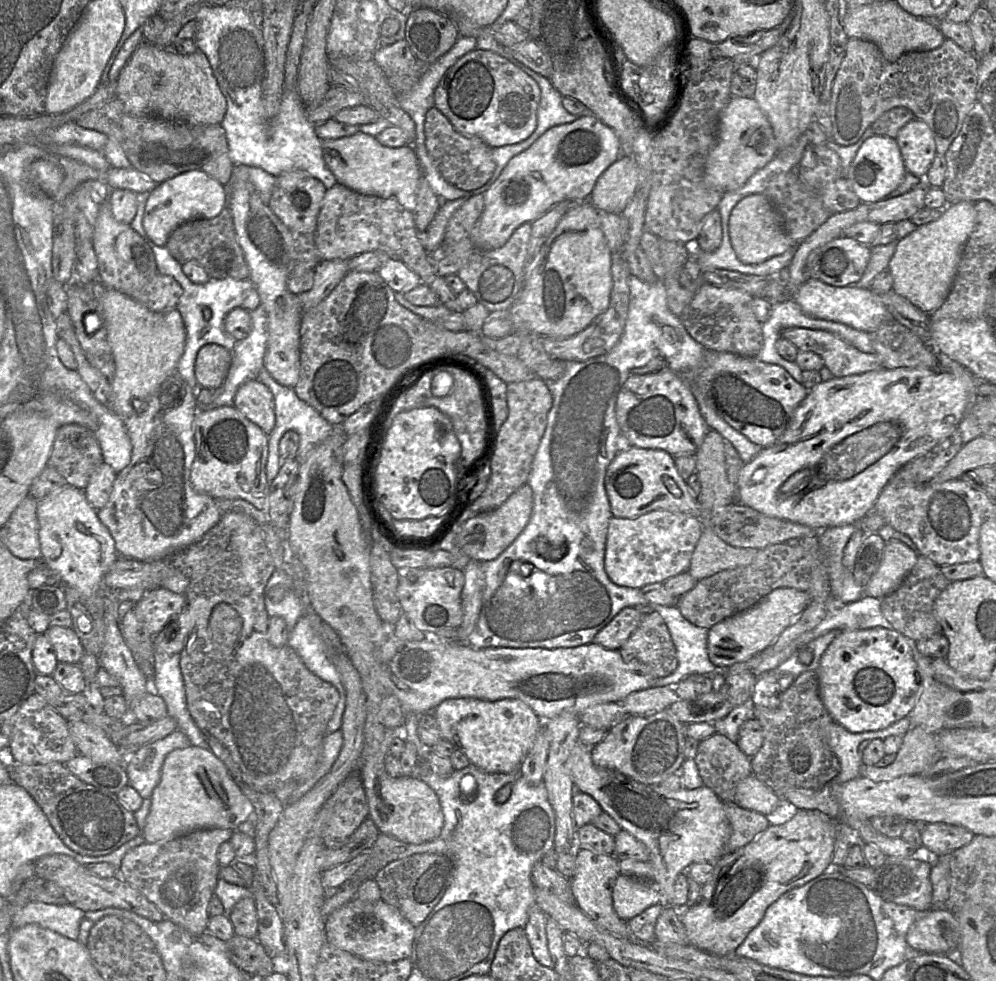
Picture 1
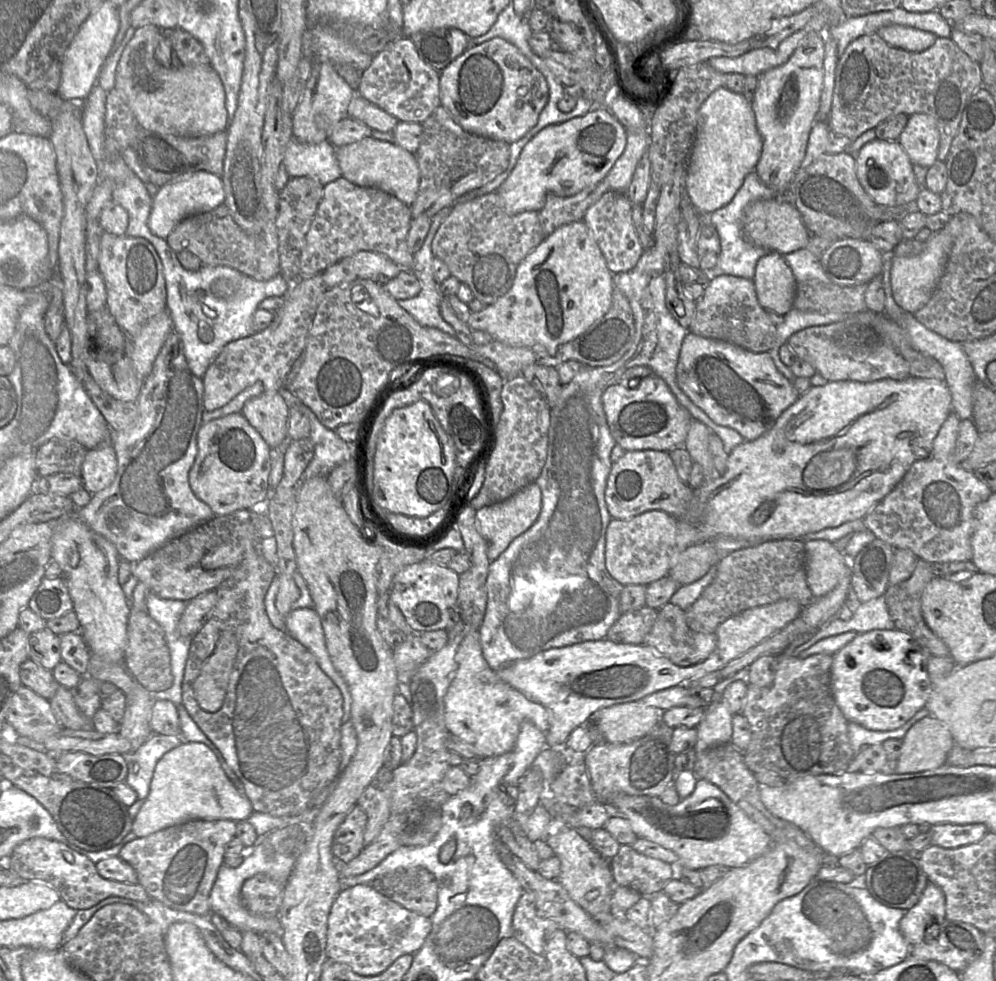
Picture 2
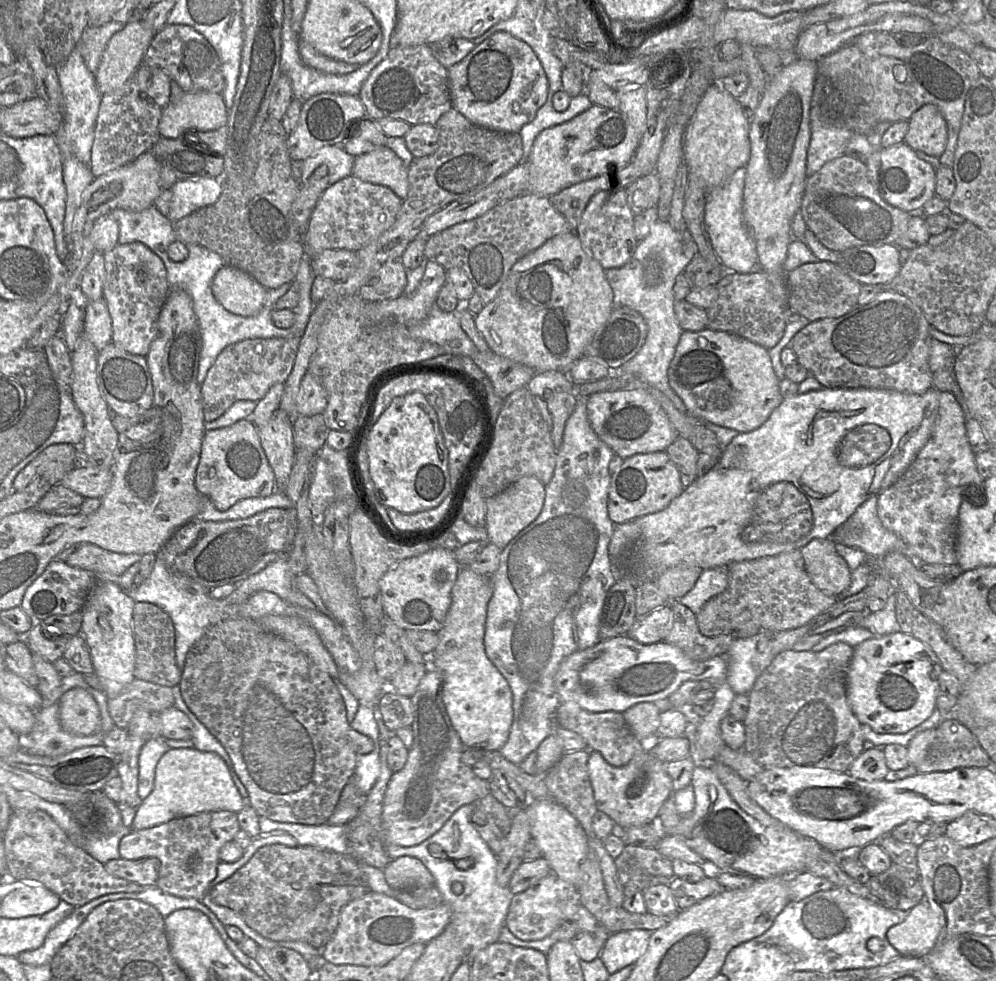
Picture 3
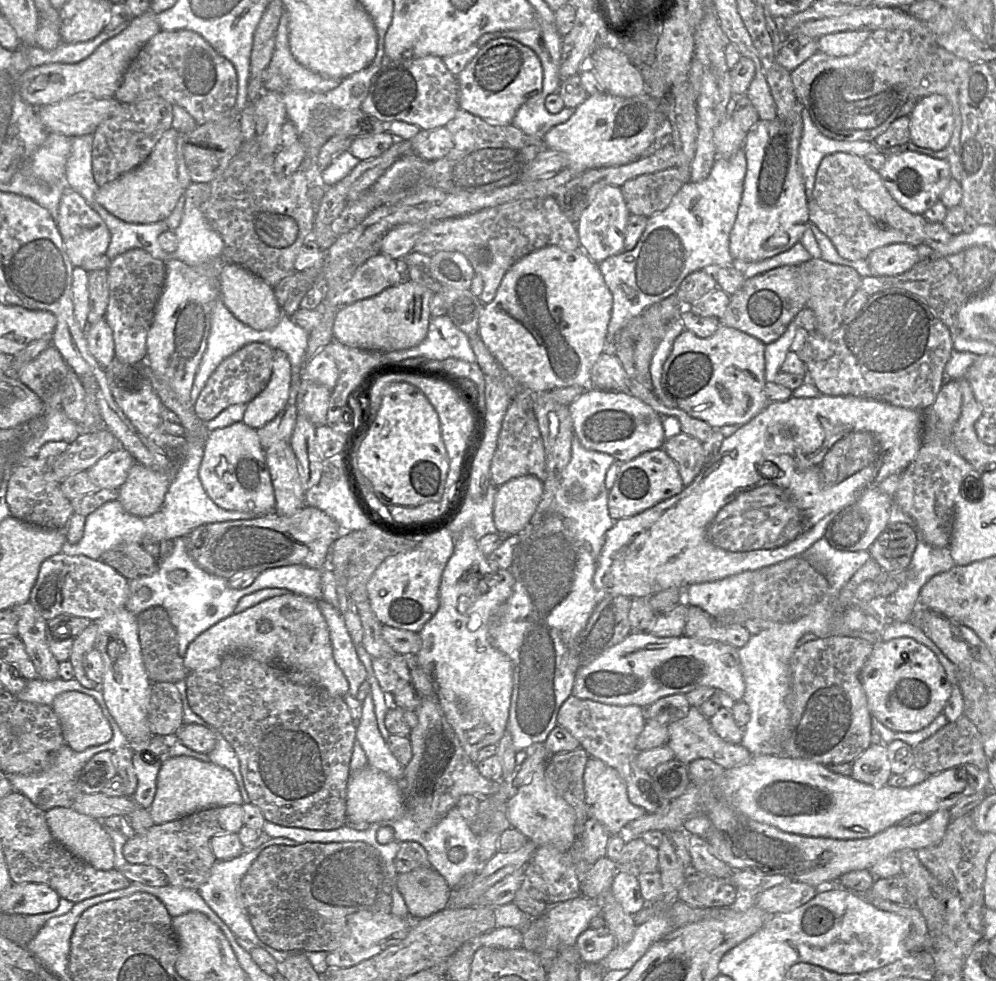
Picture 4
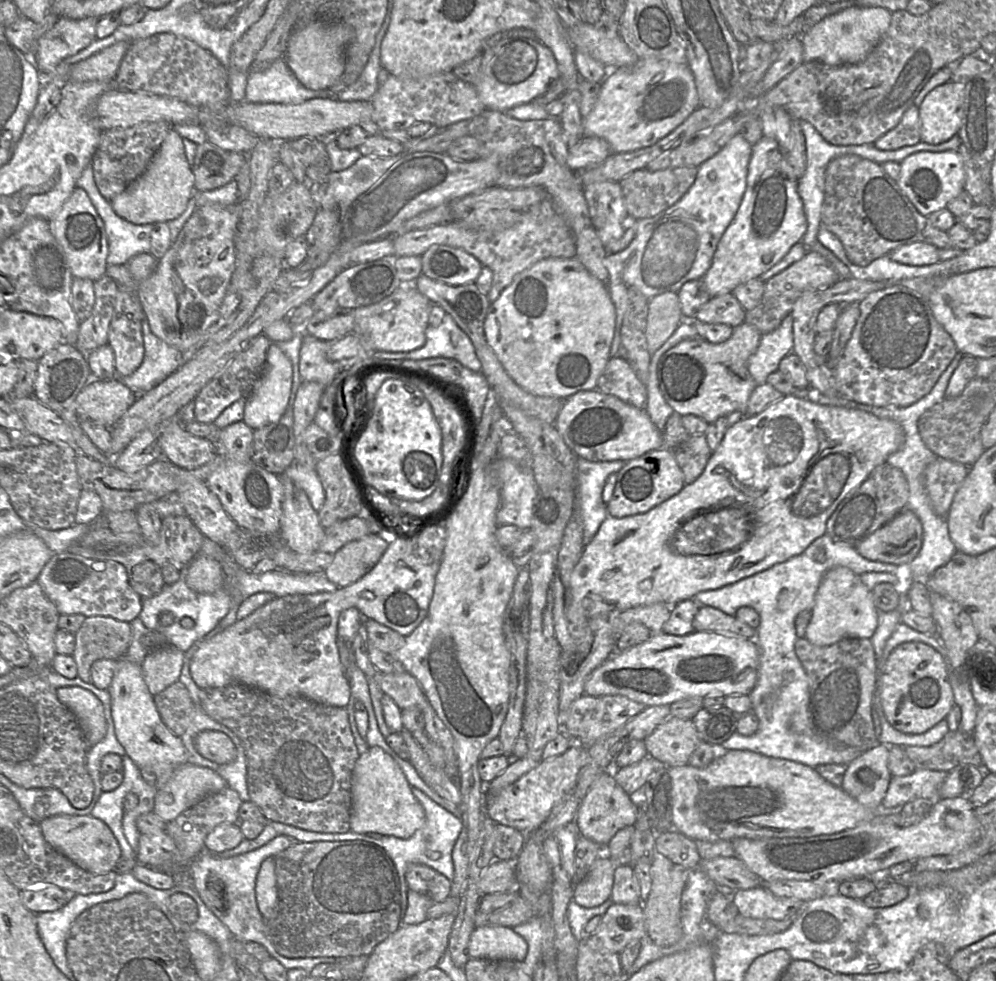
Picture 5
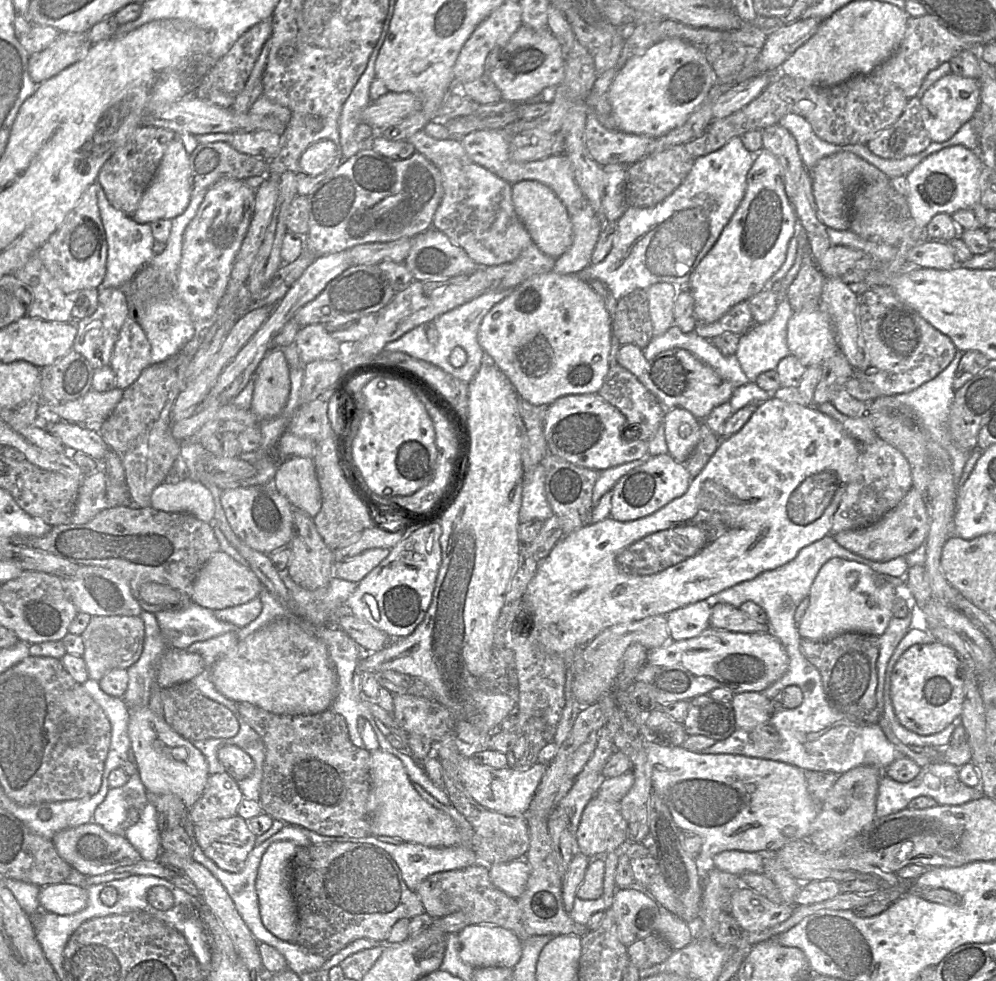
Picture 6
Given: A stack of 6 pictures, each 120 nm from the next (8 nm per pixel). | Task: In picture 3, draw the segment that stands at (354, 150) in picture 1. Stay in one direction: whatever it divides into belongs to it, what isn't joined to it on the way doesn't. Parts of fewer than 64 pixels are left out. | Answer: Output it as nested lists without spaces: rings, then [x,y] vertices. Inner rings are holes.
[[[388,147],[355,157],[352,175],[390,188],[401,200],[408,194],[408,168]]]

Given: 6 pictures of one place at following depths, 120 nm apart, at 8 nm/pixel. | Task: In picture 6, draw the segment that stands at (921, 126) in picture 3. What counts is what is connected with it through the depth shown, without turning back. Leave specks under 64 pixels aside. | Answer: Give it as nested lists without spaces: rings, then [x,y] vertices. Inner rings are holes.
[[[949,73],[937,80],[920,99],[921,117],[932,142],[942,143],[953,137],[979,107],[980,88],[976,79]]]

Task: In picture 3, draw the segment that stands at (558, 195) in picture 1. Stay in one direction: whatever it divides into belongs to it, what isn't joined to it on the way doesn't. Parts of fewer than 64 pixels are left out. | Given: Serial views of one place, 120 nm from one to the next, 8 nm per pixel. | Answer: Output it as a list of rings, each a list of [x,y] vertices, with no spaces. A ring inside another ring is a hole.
[[[593,104],[569,121],[544,129],[528,157],[528,193],[551,197],[596,176],[618,171],[634,158],[640,144],[635,128],[618,109]]]

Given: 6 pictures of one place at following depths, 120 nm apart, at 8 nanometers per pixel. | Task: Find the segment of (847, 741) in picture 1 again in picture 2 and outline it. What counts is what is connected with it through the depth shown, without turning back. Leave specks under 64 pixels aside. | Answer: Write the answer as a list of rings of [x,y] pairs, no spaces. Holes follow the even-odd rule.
[[[922,708],[917,711],[906,723],[901,727],[894,730],[879,731],[869,730],[860,724],[854,722],[848,722],[847,732],[850,745],[855,753],[860,752],[860,746],[862,744],[881,744],[887,739],[900,739],[902,740],[906,732],[919,720],[924,717],[930,716],[929,711],[926,708]]]

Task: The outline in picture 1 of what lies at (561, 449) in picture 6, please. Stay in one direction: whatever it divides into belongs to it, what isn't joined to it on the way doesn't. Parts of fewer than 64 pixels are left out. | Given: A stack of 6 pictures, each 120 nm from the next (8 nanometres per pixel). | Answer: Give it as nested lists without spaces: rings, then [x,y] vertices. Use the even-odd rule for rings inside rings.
[[[667,366],[656,373],[630,374],[618,393],[615,412],[631,446],[664,450],[672,456],[695,456],[710,430],[690,387]]]

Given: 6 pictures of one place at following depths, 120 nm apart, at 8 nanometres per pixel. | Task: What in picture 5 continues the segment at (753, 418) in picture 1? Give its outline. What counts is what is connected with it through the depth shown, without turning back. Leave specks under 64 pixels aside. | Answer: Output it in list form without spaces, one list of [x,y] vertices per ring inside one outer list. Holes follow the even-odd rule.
[[[748,323],[734,327],[731,337],[723,343],[713,344],[702,338],[687,339],[667,350],[659,360],[657,377],[660,391],[667,403],[679,415],[695,415],[708,424],[734,412],[745,413],[750,397],[758,386],[748,369],[748,360],[759,344],[762,334]]]

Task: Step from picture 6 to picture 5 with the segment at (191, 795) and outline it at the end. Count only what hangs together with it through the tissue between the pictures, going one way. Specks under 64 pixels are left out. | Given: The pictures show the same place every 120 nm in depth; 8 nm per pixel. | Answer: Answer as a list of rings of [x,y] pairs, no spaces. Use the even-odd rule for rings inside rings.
[[[125,657],[116,660],[117,666],[107,689],[111,697],[111,714],[119,743],[136,766],[141,769],[157,763],[170,763],[175,767],[189,764],[188,751],[181,738],[163,723],[153,696],[143,678],[142,667]]]

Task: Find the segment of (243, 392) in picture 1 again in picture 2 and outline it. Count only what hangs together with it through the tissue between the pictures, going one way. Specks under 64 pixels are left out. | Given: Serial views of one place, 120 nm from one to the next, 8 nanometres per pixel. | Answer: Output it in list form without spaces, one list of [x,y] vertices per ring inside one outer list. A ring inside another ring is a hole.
[[[263,392],[247,400],[241,414],[272,449],[287,442],[290,400],[279,392]]]

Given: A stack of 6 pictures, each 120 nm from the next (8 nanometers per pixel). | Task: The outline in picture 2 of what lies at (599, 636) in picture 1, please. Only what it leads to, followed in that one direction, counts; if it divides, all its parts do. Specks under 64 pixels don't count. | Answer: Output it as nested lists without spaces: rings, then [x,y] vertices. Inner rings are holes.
[[[648,606],[623,613],[610,627],[606,638],[615,643],[643,644],[657,615],[658,609]]]

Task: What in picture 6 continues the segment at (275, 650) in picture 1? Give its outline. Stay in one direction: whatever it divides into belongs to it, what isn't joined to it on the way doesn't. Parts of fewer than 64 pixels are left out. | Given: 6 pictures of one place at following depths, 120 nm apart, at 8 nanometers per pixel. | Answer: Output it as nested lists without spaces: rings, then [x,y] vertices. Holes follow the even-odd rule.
[[[238,703],[238,712],[264,744],[265,762],[258,800],[264,813],[273,820],[301,826],[324,836],[372,835],[368,811],[371,793],[370,752],[351,742],[342,715],[331,709],[316,714],[280,715],[249,703]]]

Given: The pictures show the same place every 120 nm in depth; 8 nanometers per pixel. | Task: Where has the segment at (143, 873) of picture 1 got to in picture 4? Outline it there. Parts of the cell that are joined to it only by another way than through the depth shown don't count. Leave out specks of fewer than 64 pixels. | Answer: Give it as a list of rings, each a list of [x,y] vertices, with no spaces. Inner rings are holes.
[[[242,805],[208,808],[135,834],[126,840],[123,855],[128,863],[158,868],[166,875],[169,885],[198,890],[217,861],[210,847],[211,838],[224,833],[238,834],[243,825]]]

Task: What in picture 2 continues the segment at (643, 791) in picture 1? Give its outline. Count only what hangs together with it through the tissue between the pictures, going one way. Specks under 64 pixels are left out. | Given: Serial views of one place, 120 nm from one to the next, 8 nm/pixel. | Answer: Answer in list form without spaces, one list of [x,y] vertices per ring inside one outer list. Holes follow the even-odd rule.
[[[698,779],[694,791],[676,805],[668,805],[655,796],[615,793],[609,797],[609,805],[605,806],[611,815],[626,818],[639,838],[653,841],[676,853],[676,868],[742,867],[766,853],[775,843],[719,787],[705,779]]]

